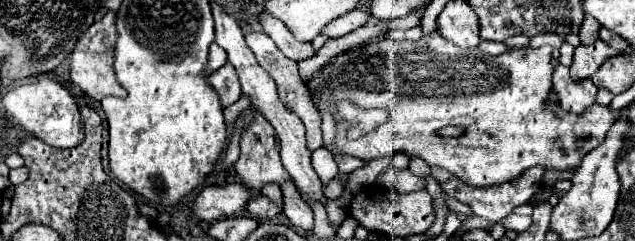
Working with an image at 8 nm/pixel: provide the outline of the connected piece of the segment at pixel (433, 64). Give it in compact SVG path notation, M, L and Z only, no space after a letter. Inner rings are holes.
M435 31L433 35L421 37L417 43L387 37L379 43L369 43L359 49L345 51L337 55L333 63L321 67L305 83L309 89L315 87L321 93L321 99L327 103L335 119L337 119L337 107L333 101L339 99L351 99L365 109L389 111L387 123L355 141L347 139L345 135L347 123L337 121L337 147L343 153L359 157L363 161L371 161L377 157L393 155L397 151L405 151L409 157L425 159L427 165L437 165L451 171L461 181L473 187L487 187L507 183L519 177L525 169L535 165L541 165L545 169L577 169L585 153L589 153L593 145L599 145L605 139L607 129L619 117L619 111L613 111L597 103L589 107L583 115L567 113L561 107L557 107L553 113L547 107L547 97L549 91L553 89L551 85L553 67L549 63L541 63L541 59L551 59L551 47L511 49L509 53L503 53L499 57L491 57L481 53L481 49L459 49L451 41L441 39L439 31ZM445 125L461 125L467 129L467 133L457 139L439 137L435 131ZM587 133L591 135L589 141L581 149L575 149L575 141Z

